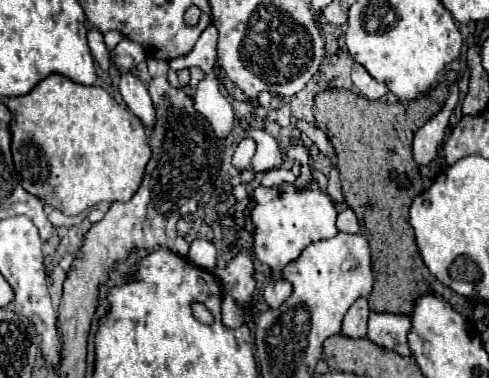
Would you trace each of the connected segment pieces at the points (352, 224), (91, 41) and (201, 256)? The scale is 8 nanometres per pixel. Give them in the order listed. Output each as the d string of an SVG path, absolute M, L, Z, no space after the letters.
M350 207L338 213L338 229L344 231L344 233L358 233L360 231L358 219L356 219L356 215Z
M88 29L88 47L92 57L102 69L110 69L110 51L104 43L104 35L98 29Z
M194 239L194 241L190 243L188 259L190 259L196 267L202 267L202 269L212 271L214 265L216 265L216 247L212 245L212 241Z

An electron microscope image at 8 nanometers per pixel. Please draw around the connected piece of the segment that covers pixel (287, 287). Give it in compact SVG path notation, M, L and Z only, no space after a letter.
M278 279L268 285L268 291L264 291L264 301L268 307L280 307L292 293L292 285L284 279Z

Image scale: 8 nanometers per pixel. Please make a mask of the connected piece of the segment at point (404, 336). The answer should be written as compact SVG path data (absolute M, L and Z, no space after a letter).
M370 313L368 339L384 349L396 351L400 355L410 355L408 331L410 331L410 317L406 315Z

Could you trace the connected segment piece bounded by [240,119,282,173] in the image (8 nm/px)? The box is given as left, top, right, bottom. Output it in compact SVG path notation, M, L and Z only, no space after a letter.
M240 119L240 127L246 131L248 137L252 137L256 141L256 155L252 159L254 171L264 173L264 171L282 167L282 151L270 133L266 133L264 129L256 129L246 119Z

